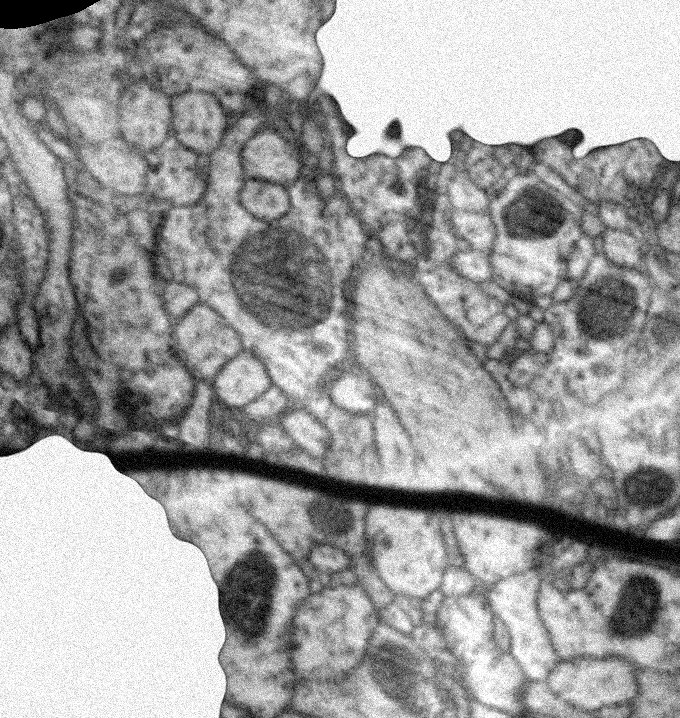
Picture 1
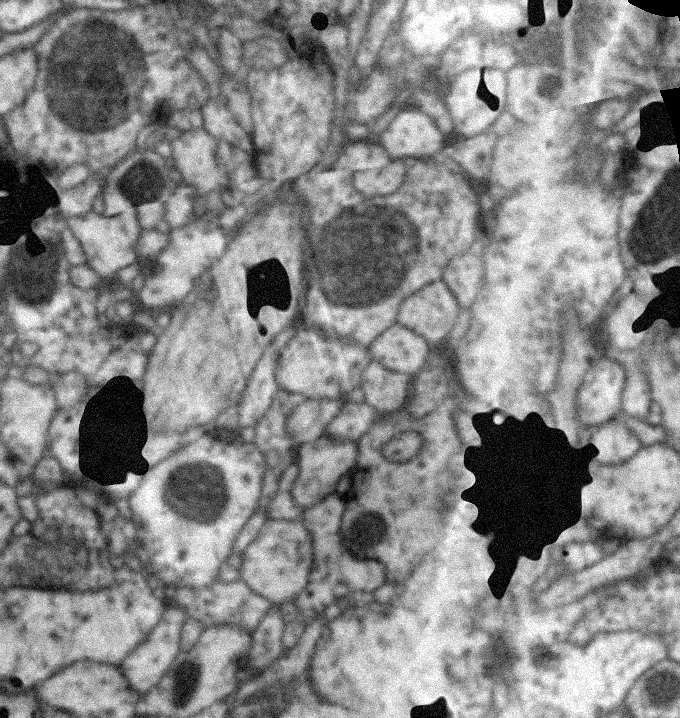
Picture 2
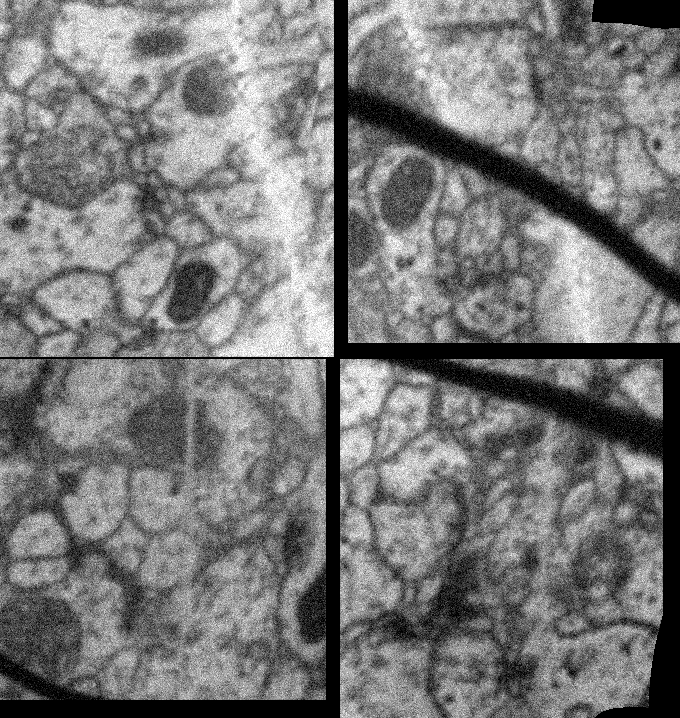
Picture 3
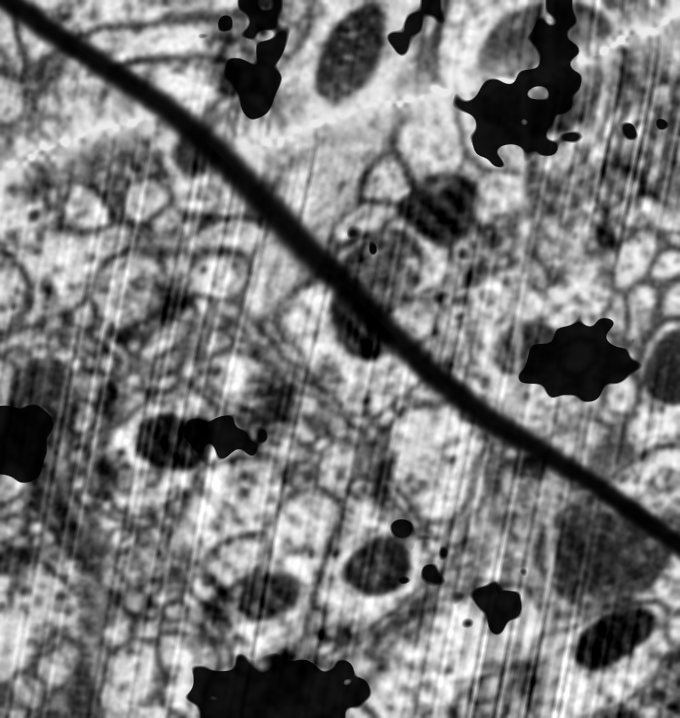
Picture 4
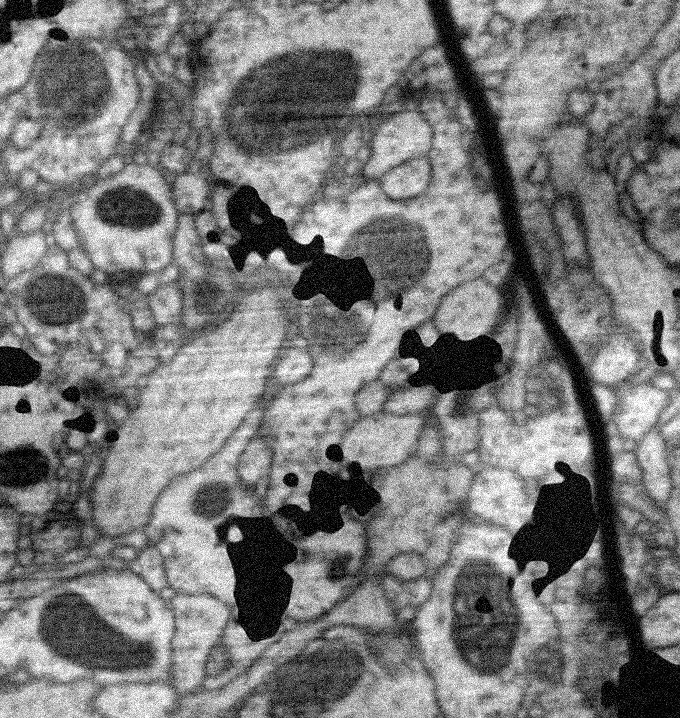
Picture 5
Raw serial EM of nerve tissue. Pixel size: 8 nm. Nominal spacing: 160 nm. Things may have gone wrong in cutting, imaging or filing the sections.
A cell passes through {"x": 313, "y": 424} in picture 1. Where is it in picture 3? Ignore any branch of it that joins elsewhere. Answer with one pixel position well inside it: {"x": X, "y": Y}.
{"x": 124, "y": 56}

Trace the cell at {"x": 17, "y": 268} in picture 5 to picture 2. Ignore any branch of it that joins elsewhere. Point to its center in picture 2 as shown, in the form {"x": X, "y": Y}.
{"x": 76, "y": 202}

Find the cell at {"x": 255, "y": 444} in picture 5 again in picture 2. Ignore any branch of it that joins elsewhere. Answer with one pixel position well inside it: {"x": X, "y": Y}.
{"x": 255, "y": 398}

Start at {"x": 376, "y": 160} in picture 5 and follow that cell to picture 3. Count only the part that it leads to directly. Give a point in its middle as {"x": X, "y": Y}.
{"x": 40, "y": 534}

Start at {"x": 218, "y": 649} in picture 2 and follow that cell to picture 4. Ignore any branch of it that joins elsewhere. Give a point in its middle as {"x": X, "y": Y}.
{"x": 188, "y": 663}

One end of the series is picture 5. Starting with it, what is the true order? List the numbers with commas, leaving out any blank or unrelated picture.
5, 1, 2, 3, 4

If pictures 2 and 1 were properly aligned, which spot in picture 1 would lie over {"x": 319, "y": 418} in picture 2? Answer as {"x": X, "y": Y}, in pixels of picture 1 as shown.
{"x": 319, "y": 449}

